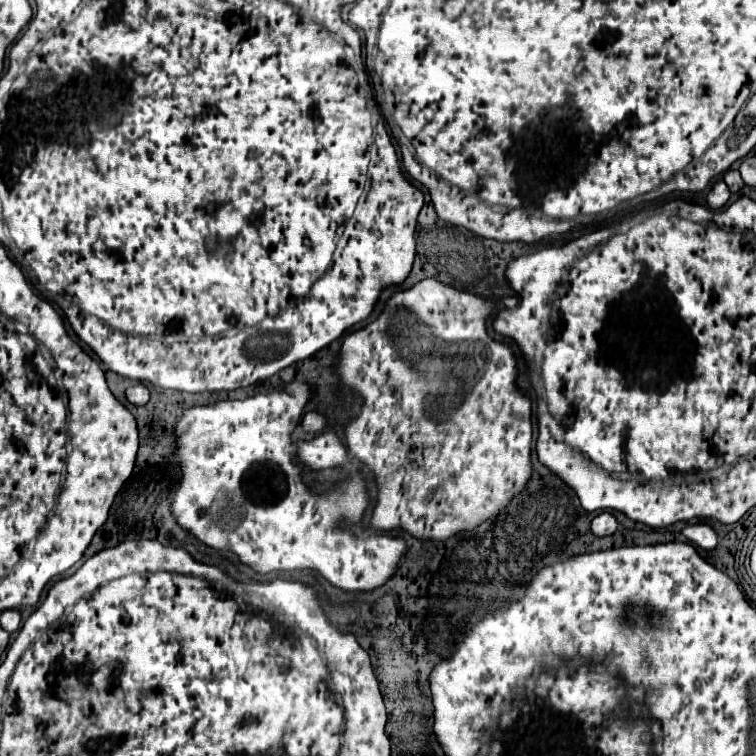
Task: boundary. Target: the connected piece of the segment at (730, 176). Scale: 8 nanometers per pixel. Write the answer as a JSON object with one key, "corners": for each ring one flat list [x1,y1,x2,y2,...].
{"corners":[[727,170,725,176,723,176,723,180,725,180,725,184,729,186,731,192,739,192,741,186,743,186,743,180,739,176,739,170]]}

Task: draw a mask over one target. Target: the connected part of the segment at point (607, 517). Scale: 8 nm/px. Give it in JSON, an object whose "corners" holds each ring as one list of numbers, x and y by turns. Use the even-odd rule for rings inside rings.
{"corners":[[603,512,603,514,595,516,591,522,591,532,597,536,611,536,615,530,617,530,617,520,613,514]]}

